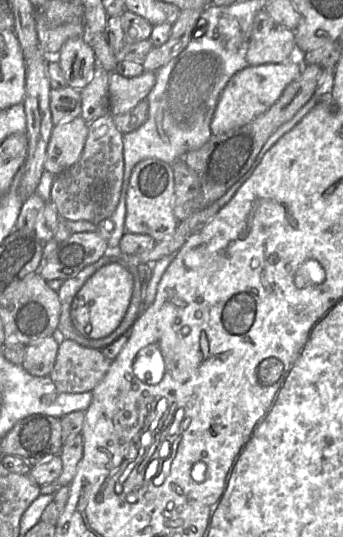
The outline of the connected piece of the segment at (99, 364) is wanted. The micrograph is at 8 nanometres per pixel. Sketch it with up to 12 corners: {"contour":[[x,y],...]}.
{"contour":[[59,337],[49,377],[64,393],[92,391],[111,361]]}

